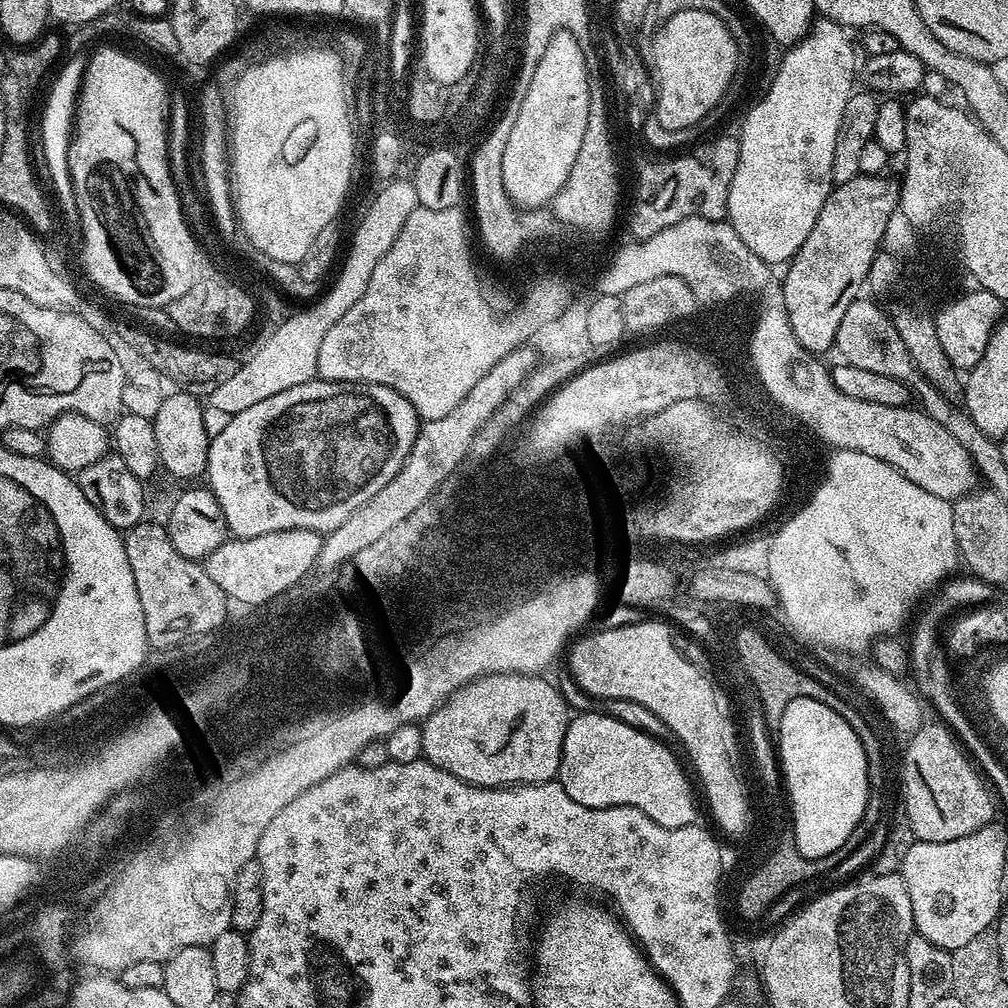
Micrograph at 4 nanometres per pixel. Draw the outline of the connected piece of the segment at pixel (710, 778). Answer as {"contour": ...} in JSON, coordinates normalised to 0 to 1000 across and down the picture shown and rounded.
{"contour":[[[639,613],[633,619],[592,626],[566,640],[565,670],[590,692],[621,693],[651,708],[683,745],[686,765],[688,770],[690,765],[689,773],[692,778],[694,773],[698,781],[698,790],[711,819],[726,831],[732,831],[739,815],[738,787],[732,784],[726,766],[722,714],[702,676],[695,675],[684,662],[685,657],[672,636],[667,636],[666,625],[655,615]]]}

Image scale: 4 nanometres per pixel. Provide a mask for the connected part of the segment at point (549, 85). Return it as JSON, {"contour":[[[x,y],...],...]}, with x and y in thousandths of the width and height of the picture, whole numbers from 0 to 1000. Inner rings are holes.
{"contour":[[[552,32],[534,62],[525,91],[518,97],[514,119],[507,127],[502,150],[498,153],[498,181],[504,197],[516,208],[547,203],[549,196],[558,188],[578,144],[582,117],[586,111],[586,89],[567,91],[567,87],[556,87],[556,83],[567,83],[567,79],[552,75],[552,71],[567,71],[567,67],[560,67],[560,63],[575,60],[580,52],[580,45],[567,32]],[[552,87],[556,87],[556,91],[552,91]]]}

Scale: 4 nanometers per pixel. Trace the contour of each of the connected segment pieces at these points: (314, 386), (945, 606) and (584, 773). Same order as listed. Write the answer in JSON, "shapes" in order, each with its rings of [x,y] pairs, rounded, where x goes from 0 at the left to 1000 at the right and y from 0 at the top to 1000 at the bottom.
{"shapes":[[[[316,375],[308,379],[300,379],[300,383],[288,383],[288,387],[280,387],[280,391],[268,391],[268,395],[260,395],[260,399],[230,413],[220,430],[207,436],[204,483],[207,488],[212,490],[216,502],[220,504],[220,510],[226,520],[226,527],[231,533],[243,536],[252,534],[256,530],[275,528],[276,526],[292,526],[293,524],[303,524],[309,528],[324,530],[335,522],[339,522],[339,518],[343,518],[343,514],[347,514],[347,510],[351,510],[351,506],[355,506],[355,502],[367,498],[367,494],[371,494],[371,490],[375,490],[375,486],[379,486],[379,482],[383,482],[383,478],[387,478],[387,474],[391,474],[391,470],[395,470],[395,466],[399,466],[399,462],[411,442],[411,435],[415,431],[418,420],[411,402],[385,383],[348,381],[347,379],[331,379]]],[[[962,569],[955,570],[956,571],[949,570],[941,572],[940,575],[936,577],[933,583],[924,590],[922,594],[922,597],[924,597],[916,605],[915,610],[912,611],[911,609],[908,612],[908,615],[910,615],[909,617],[907,615],[905,619],[907,625],[903,633],[901,632],[902,662],[904,674],[907,673],[905,679],[908,686],[916,693],[920,694],[920,692],[923,692],[930,706],[933,708],[932,713],[943,722],[945,727],[951,732],[951,735],[955,738],[955,741],[959,744],[959,747],[965,752],[965,755],[969,757],[971,763],[975,764],[980,760],[978,756],[982,756],[988,749],[984,744],[978,744],[978,742],[970,736],[970,732],[966,730],[966,726],[964,726],[962,720],[960,720],[962,713],[953,698],[952,691],[950,692],[948,688],[948,681],[940,657],[941,652],[935,642],[934,631],[937,618],[945,610],[944,605],[948,603],[950,603],[949,605],[966,603],[983,598],[985,596],[983,593],[986,583],[985,580],[976,577],[974,574],[970,574]]],[[[594,704],[575,706],[568,709],[563,716],[562,732],[558,740],[556,768],[554,777],[560,781],[562,788],[569,792],[569,796],[577,796],[577,800],[586,802],[604,802],[605,800],[629,800],[641,808],[641,812],[649,812],[653,819],[672,821],[691,816],[690,794],[687,791],[687,778],[684,767],[675,763],[671,750],[642,725],[631,723],[627,718],[619,718],[610,710],[603,710]]]]}

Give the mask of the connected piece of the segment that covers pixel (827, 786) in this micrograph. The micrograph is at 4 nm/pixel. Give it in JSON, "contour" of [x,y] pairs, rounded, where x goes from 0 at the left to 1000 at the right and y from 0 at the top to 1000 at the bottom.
{"contour":[[[788,692],[780,700],[776,708],[776,716],[772,723],[772,758],[776,770],[784,776],[784,790],[790,796],[790,814],[788,814],[793,834],[798,845],[811,847],[817,852],[826,847],[841,835],[843,827],[854,818],[857,804],[861,799],[862,776],[859,748],[855,744],[855,736],[835,708],[823,704],[815,696],[808,692]]]}

